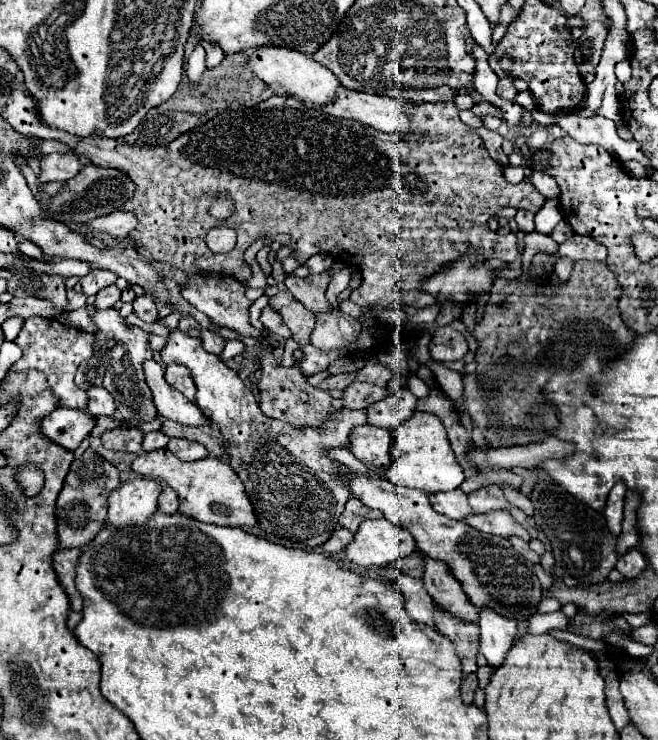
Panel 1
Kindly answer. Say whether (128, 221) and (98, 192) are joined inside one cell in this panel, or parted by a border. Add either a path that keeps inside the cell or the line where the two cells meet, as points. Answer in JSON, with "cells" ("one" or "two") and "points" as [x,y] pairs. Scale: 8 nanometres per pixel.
{"cells":"two","points":[[86,223],[91,222],[91,220],[95,220],[95,218],[106,216],[107,214],[114,212],[115,210],[121,209]]}

